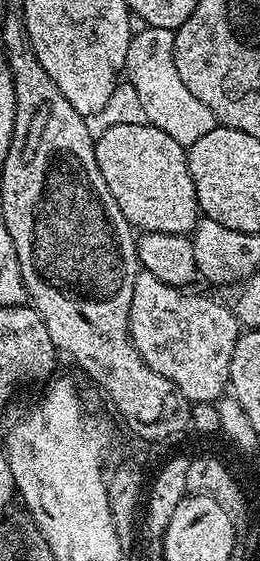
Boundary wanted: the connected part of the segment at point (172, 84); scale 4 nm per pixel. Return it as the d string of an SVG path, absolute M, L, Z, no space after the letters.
M143 27L132 34L124 67L127 81L135 87L148 122L182 144L191 146L218 126L211 109L186 89L172 55L174 32L160 27Z

